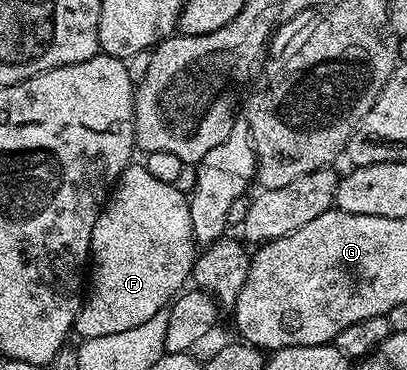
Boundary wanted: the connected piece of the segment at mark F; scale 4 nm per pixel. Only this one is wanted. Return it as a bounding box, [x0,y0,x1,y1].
[74,162,198,340]

